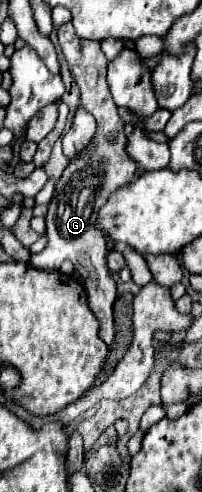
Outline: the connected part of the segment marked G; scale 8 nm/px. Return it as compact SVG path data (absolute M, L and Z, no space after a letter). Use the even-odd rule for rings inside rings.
M65 24L57 30L59 48L69 64L71 76L81 90L81 108L85 108L97 122L97 132L93 136L91 148L77 158L77 162L69 162L63 176L59 178L53 200L49 204L49 212L45 218L47 228L47 246L43 252L29 258L29 264L37 270L59 270L63 260L71 260L75 270L83 276L83 286L89 298L89 308L97 316L101 330L99 336L107 346L113 342L113 302L115 302L115 280L107 268L107 236L101 228L97 228L97 216L101 206L109 200L109 196L129 186L135 178L137 164L127 154L127 136L121 126L121 118L117 118L117 106L111 100L107 90L107 58L97 42L83 42L75 36L73 26Z

